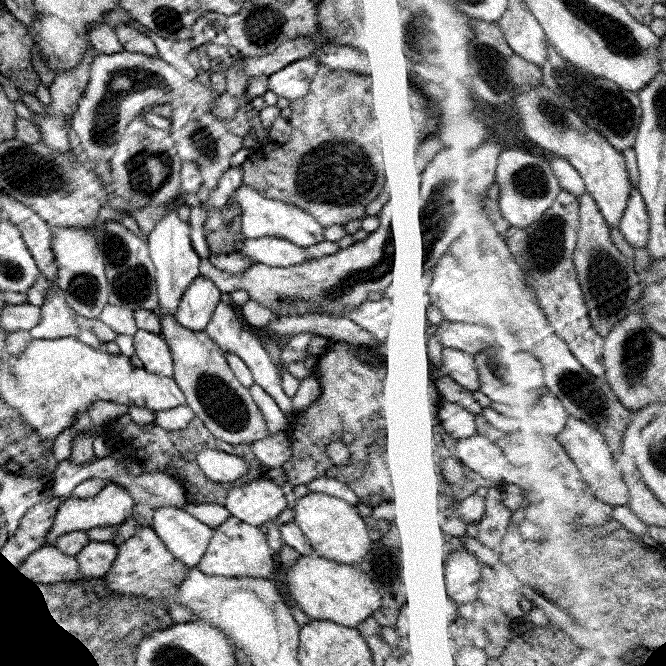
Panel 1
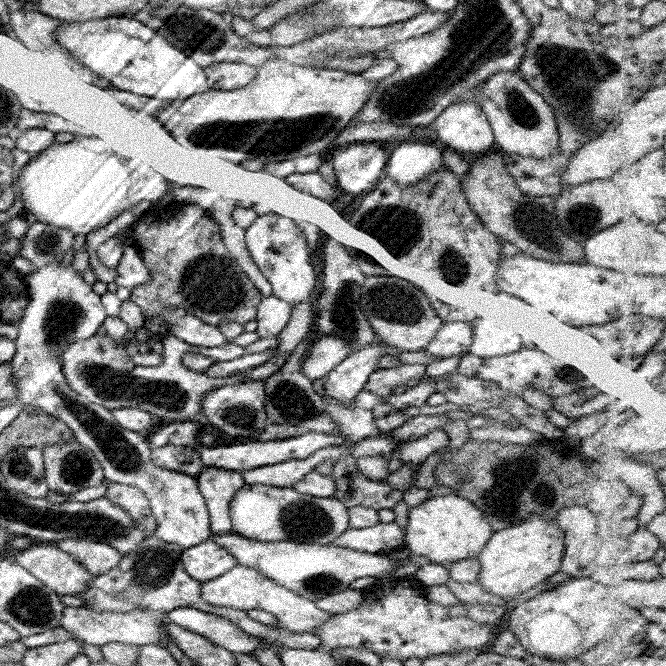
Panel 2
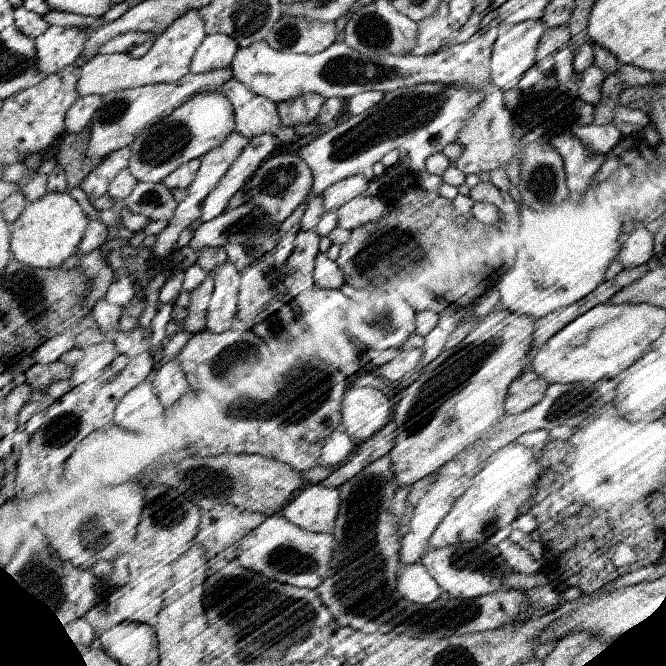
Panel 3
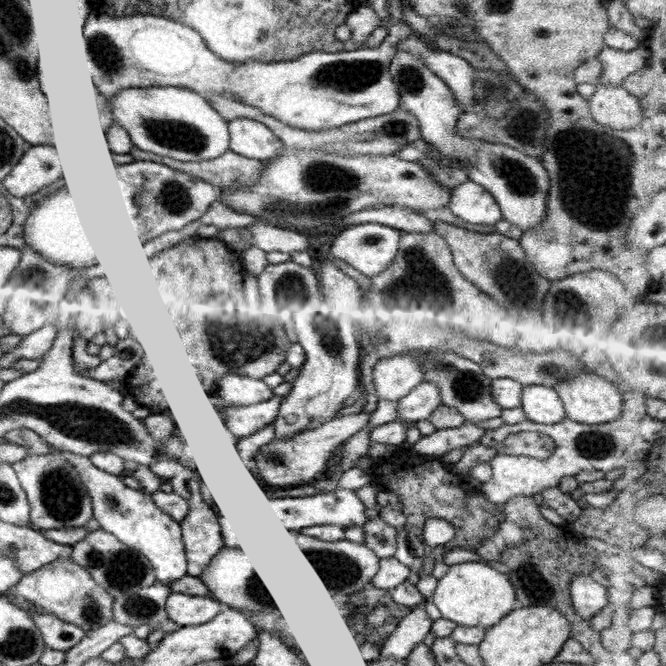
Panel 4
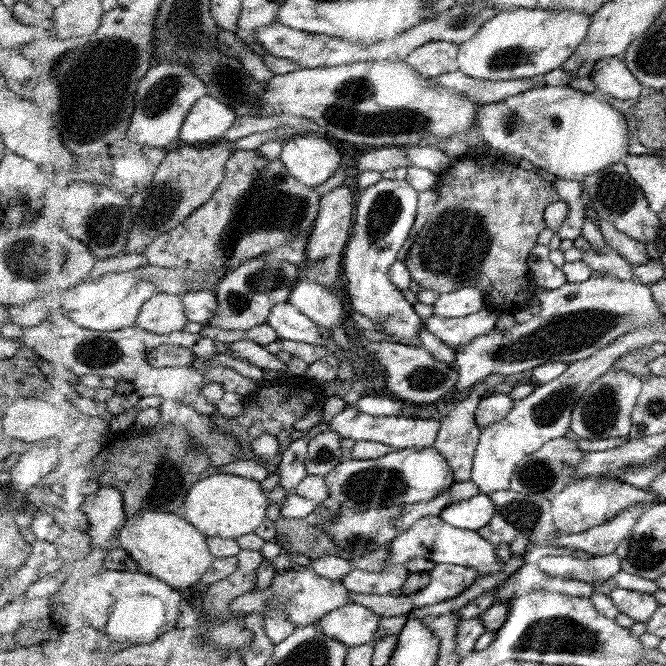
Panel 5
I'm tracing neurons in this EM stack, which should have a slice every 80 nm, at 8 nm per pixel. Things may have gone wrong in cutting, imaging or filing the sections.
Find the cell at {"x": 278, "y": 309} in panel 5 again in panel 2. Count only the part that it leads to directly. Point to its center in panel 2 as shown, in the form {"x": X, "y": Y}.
{"x": 345, "y": 382}

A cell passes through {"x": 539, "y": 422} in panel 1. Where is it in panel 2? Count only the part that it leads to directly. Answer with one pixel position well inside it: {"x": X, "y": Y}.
{"x": 492, "y": 336}

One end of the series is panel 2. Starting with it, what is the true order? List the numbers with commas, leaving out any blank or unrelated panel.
2, 3, 5, 4, 1

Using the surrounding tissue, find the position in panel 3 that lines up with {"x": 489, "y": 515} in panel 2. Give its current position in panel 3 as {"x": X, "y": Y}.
{"x": 31, "y": 268}

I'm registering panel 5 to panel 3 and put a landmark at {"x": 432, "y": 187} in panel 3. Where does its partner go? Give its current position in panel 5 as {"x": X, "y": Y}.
{"x": 533, "y": 264}

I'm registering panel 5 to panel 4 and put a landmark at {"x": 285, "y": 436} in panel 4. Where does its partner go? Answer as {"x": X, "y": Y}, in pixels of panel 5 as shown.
{"x": 415, "y": 355}

